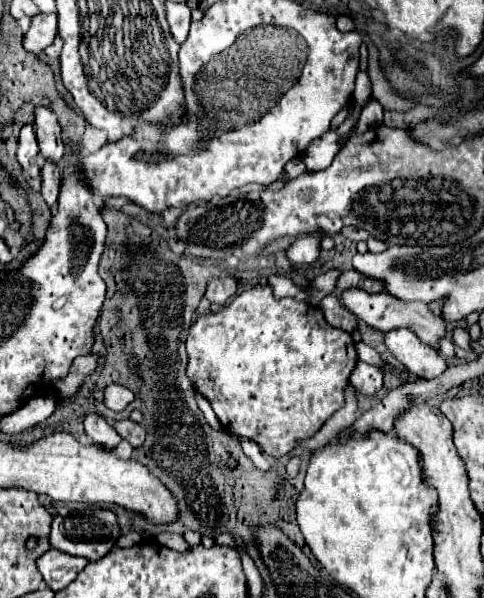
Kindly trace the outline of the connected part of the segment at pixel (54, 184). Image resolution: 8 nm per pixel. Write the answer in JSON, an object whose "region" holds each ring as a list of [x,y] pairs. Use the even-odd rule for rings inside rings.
{"region":[[[45,162],[45,166],[41,168],[41,178],[43,178],[43,190],[41,190],[43,200],[49,206],[55,206],[61,190],[61,168],[53,166],[53,162]]]}

